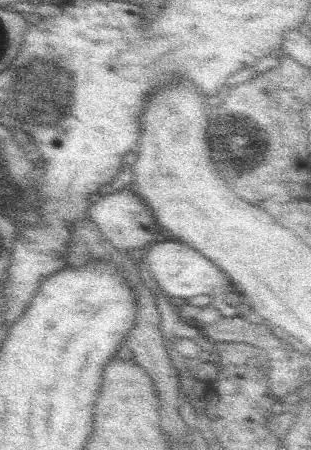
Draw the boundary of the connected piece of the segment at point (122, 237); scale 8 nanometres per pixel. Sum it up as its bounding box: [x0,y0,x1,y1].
[90,186,156,251]

